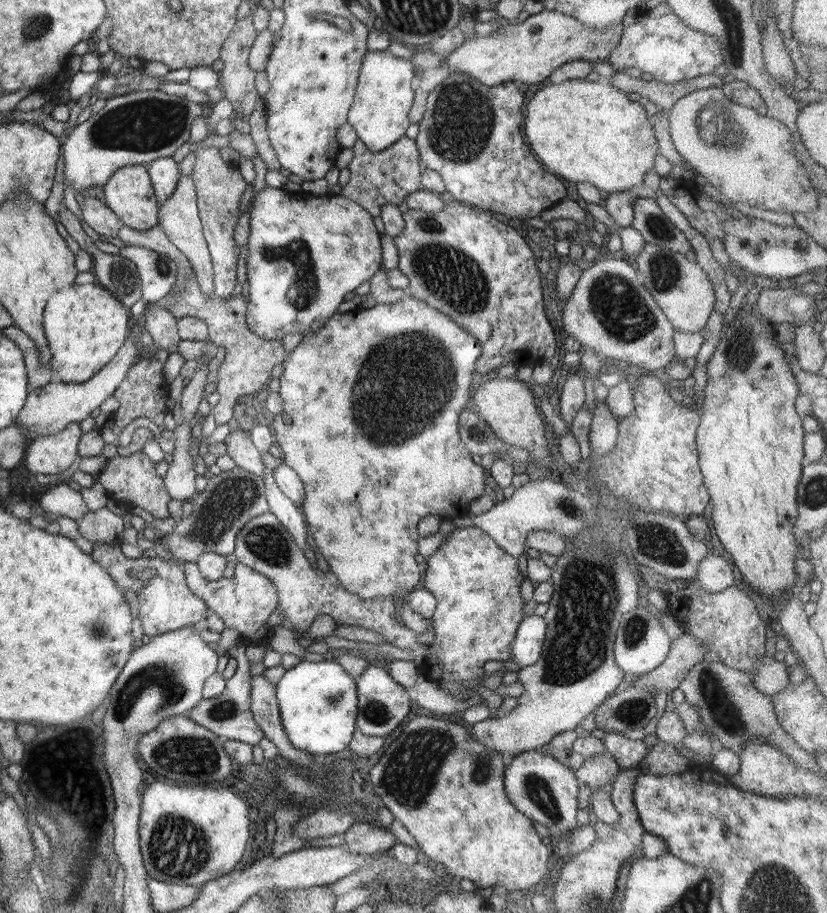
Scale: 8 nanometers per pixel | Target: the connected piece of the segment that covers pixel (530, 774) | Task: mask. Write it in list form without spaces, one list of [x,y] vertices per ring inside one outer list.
[[[535,749],[517,752],[511,764],[504,768],[503,788],[513,808],[549,830],[551,844],[575,828],[578,784],[574,773],[551,755]]]

